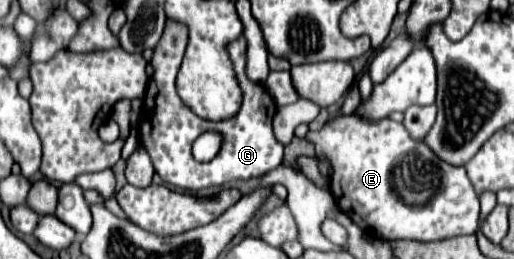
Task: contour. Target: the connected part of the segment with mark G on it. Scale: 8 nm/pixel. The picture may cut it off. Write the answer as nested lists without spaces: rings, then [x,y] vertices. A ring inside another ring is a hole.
[[[168,18],[162,38],[154,46],[154,54],[148,62],[154,68],[154,74],[148,82],[148,90],[144,96],[144,106],[138,116],[136,130],[138,130],[140,146],[146,148],[156,174],[172,186],[180,186],[184,190],[200,190],[210,186],[222,186],[232,180],[258,178],[278,168],[282,164],[284,146],[274,138],[274,132],[272,132],[272,118],[276,114],[276,104],[270,98],[264,84],[256,84],[246,76],[246,48],[248,48],[246,38],[240,36],[228,46],[230,58],[234,62],[238,80],[244,90],[244,102],[240,112],[234,118],[220,120],[220,122],[198,118],[176,94],[176,86],[174,86],[176,72],[181,66],[187,39],[188,28],[182,22]],[[208,130],[222,134],[222,146],[210,162],[198,162],[192,156],[192,142],[202,132],[208,132]]]

